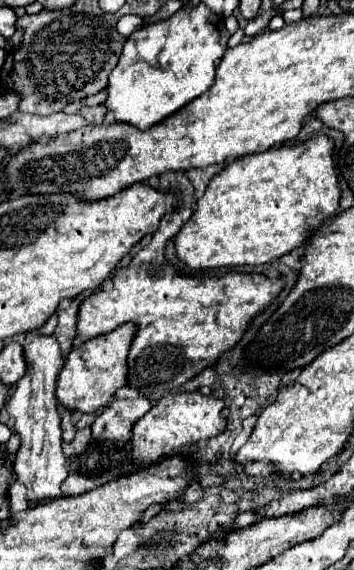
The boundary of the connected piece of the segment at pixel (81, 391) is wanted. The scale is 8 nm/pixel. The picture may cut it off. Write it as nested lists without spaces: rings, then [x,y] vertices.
[[[126,324],[110,334],[98,336],[90,342],[84,342],[82,346],[76,346],[58,374],[58,388],[56,388],[58,402],[64,408],[82,414],[92,414],[104,408],[112,400],[116,390],[126,384],[126,370],[128,370],[126,356],[132,336],[134,336],[134,326]]]

